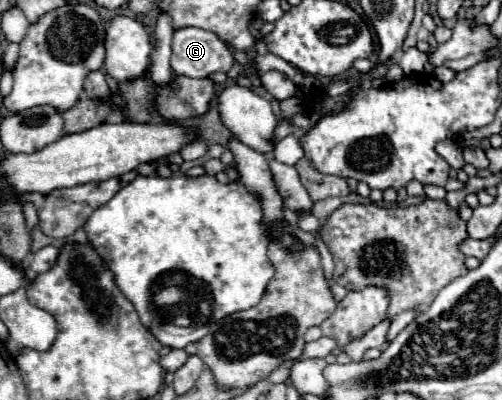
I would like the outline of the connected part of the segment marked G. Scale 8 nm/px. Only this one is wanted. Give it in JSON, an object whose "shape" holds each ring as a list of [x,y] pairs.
{"shape":[[[194,26],[174,30],[170,66],[176,74],[206,78],[210,72],[228,72],[234,62],[230,50],[214,32]]]}

